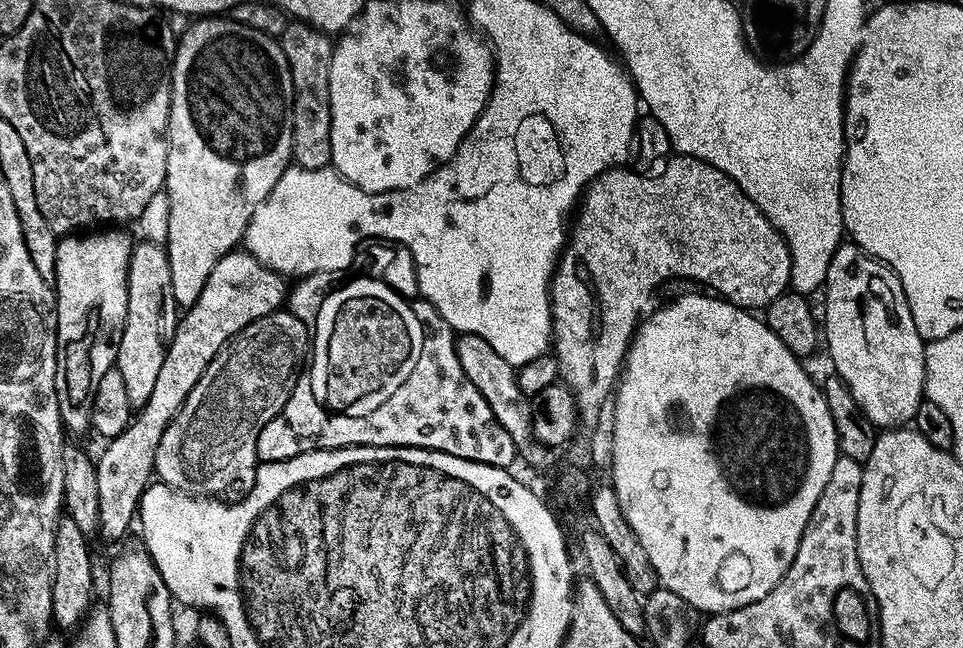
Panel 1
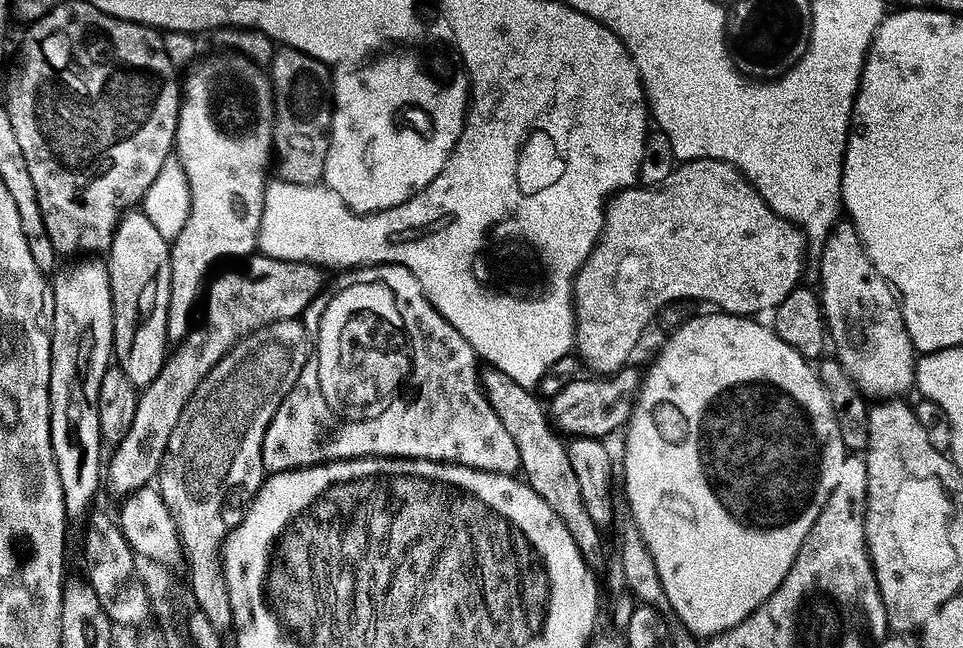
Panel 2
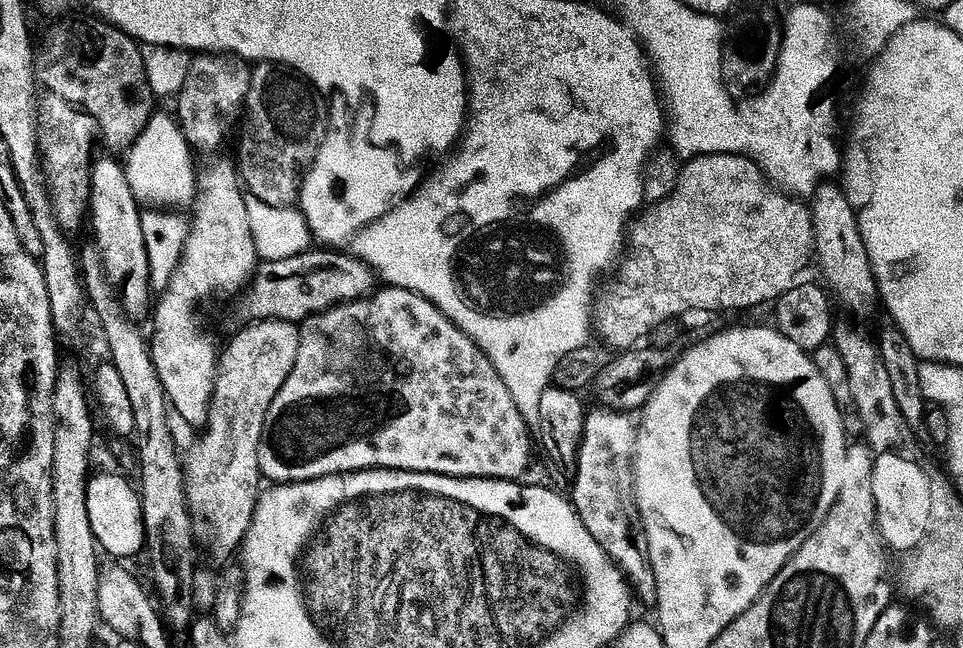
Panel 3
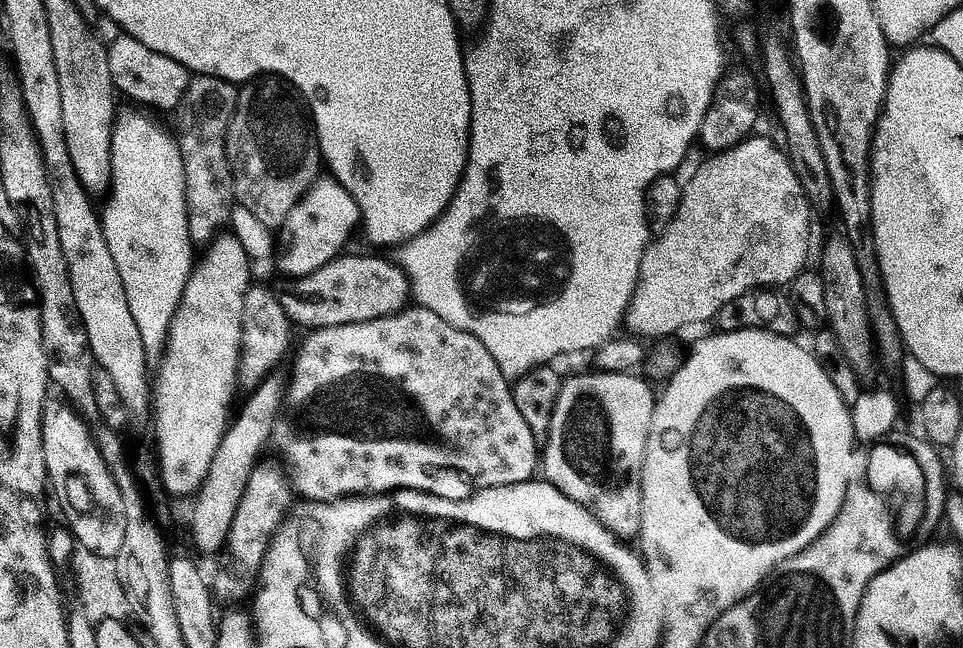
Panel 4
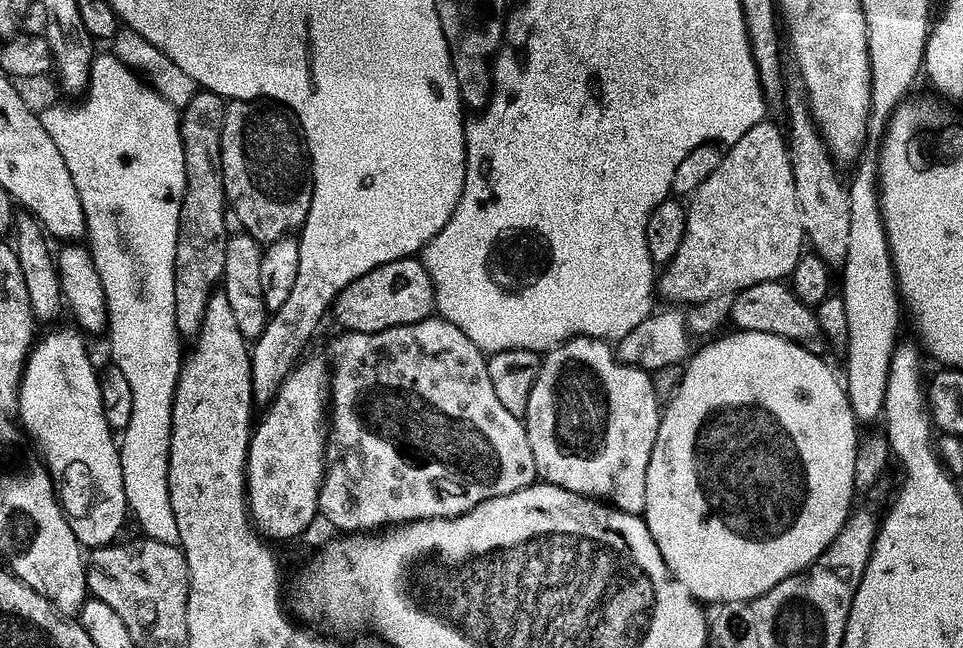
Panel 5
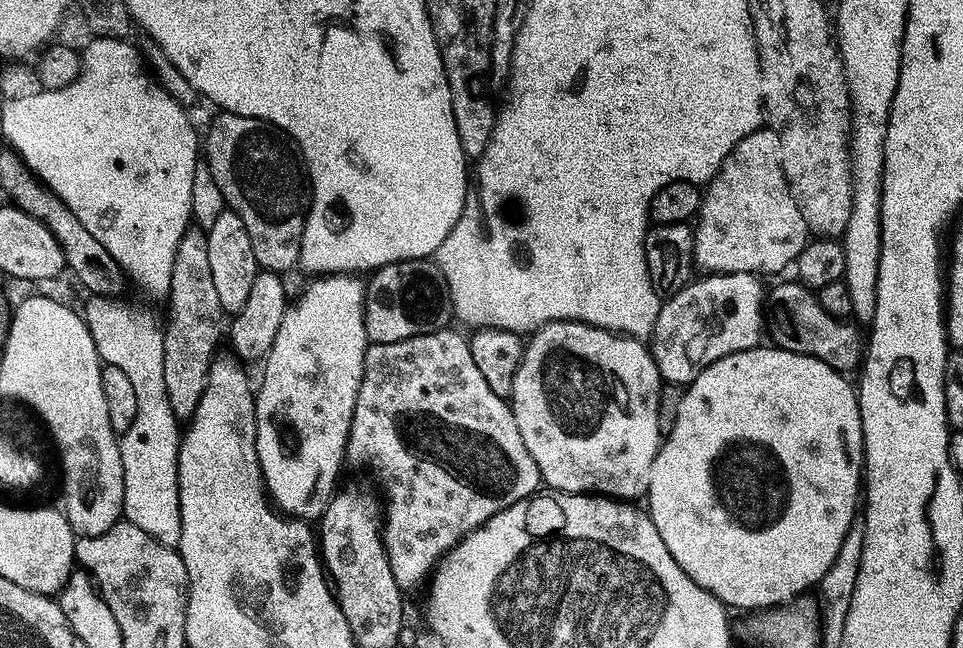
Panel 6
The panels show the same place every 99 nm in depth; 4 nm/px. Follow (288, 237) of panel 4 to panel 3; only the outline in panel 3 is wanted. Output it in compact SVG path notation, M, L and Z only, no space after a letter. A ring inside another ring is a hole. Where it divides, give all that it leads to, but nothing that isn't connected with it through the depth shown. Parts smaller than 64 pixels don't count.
M376 137L376 160L372 160L376 172L372 176L312 176L308 170L303 173L302 184L298 186L298 208L309 232L319 243L324 243L321 245L328 248L349 245L360 231L415 195L422 175L412 169L415 167L404 165L402 151L397 140L381 141Z

